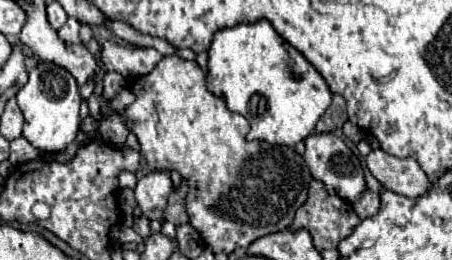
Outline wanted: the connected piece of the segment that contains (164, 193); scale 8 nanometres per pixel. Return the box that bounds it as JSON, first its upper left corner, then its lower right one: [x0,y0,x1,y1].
[135,170,173,218]

